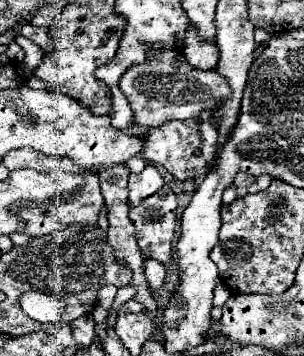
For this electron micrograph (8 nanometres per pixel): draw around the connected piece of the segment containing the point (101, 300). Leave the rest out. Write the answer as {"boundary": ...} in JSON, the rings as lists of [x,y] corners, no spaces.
{"boundary":[[[112,284],[100,288],[100,292],[98,292],[98,306],[102,306],[102,308],[110,308],[112,302],[114,302],[116,292],[118,292],[118,288],[112,286]]]}

